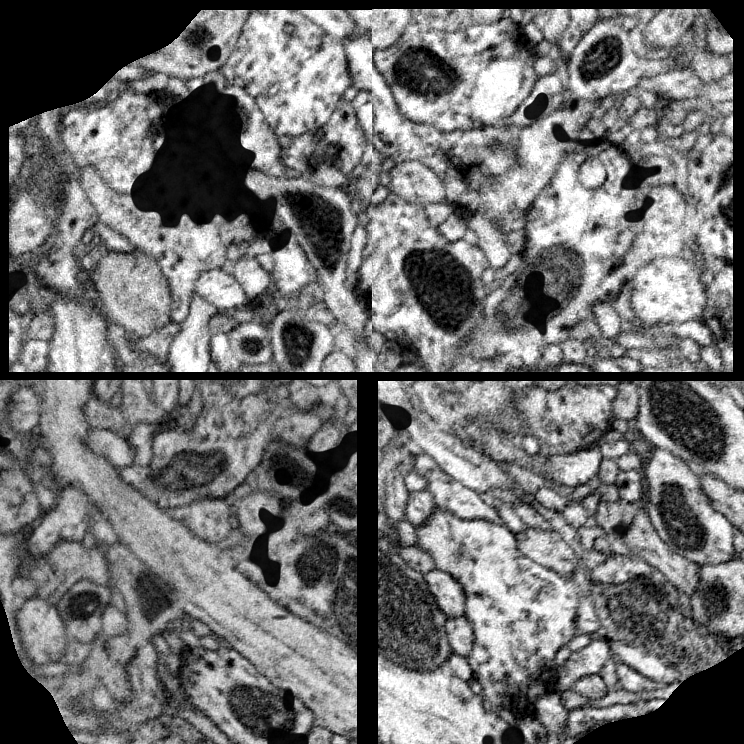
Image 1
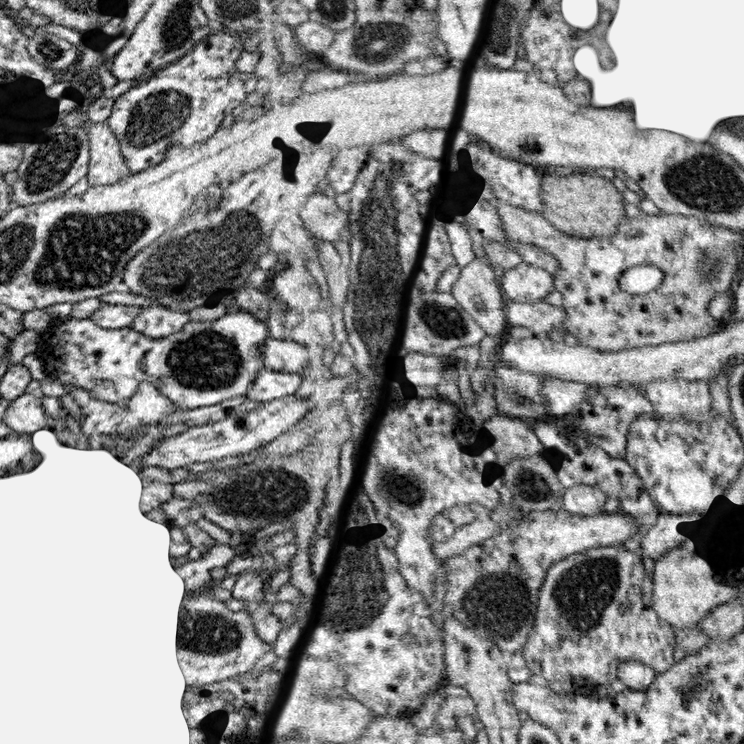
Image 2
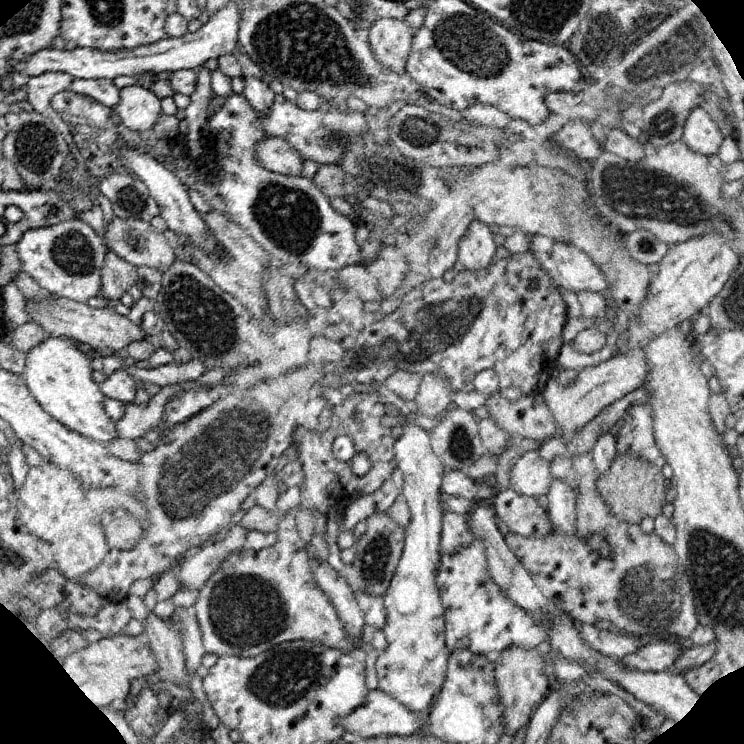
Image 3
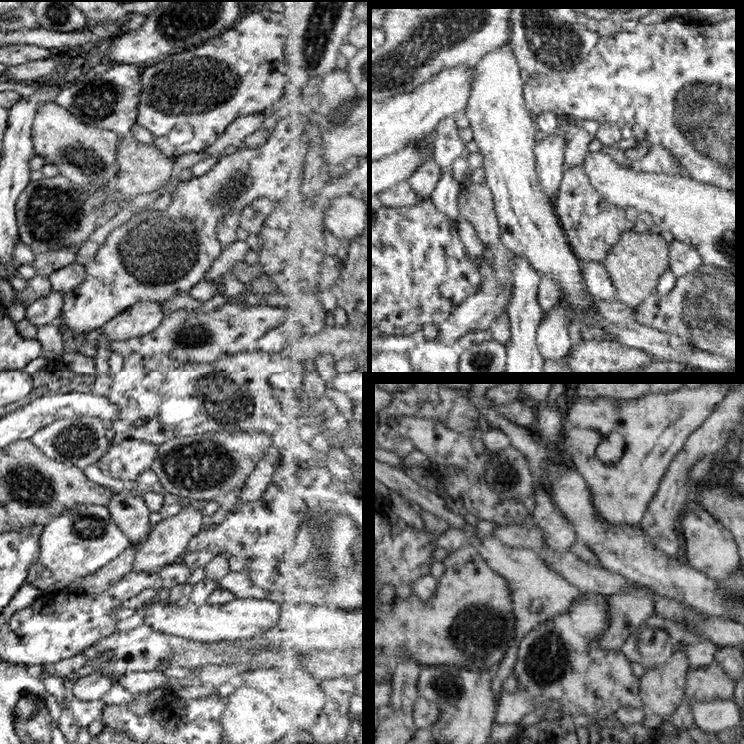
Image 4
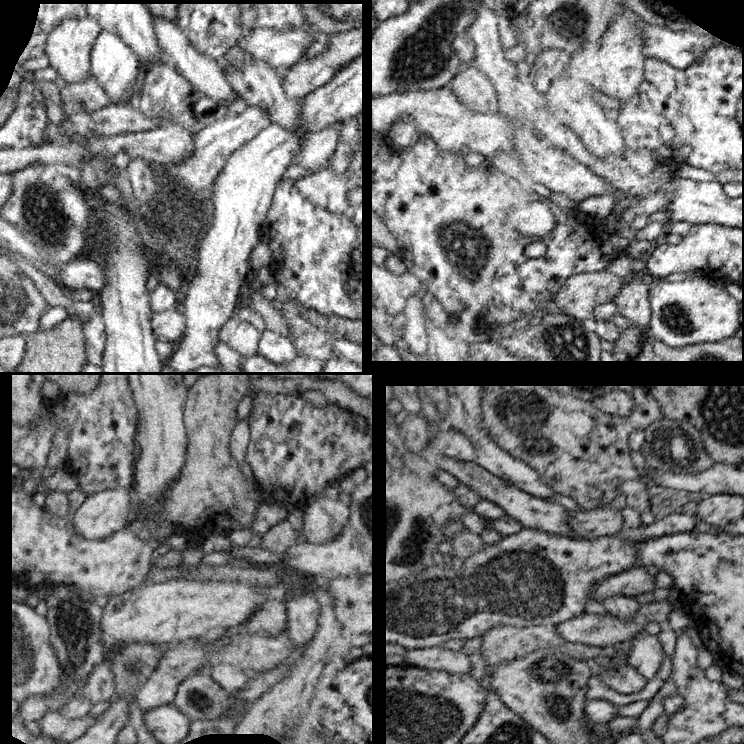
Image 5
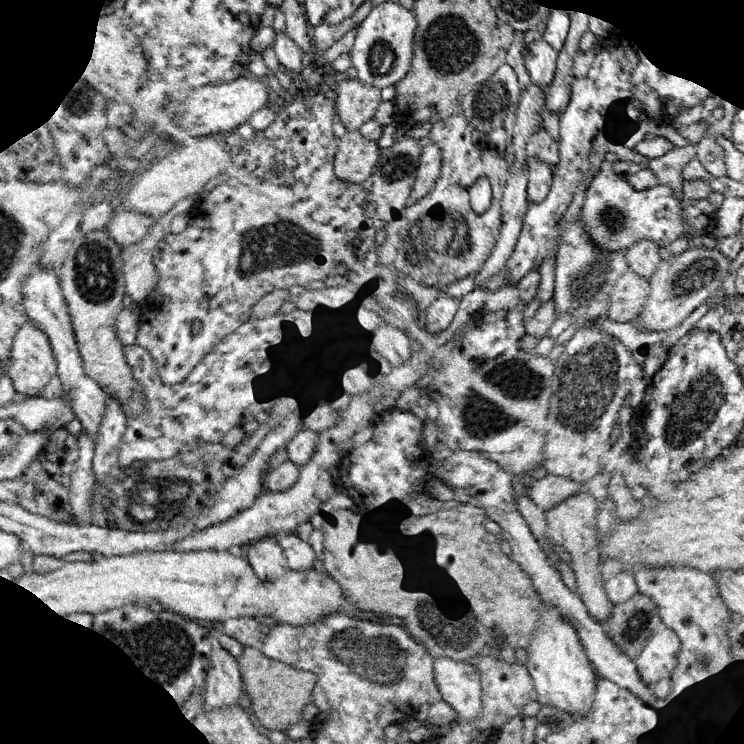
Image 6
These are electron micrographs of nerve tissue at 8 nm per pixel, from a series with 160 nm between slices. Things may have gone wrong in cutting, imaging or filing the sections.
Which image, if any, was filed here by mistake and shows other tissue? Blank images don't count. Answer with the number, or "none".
none

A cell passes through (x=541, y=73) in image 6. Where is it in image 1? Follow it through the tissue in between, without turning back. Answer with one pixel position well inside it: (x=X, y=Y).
(x=591, y=660)

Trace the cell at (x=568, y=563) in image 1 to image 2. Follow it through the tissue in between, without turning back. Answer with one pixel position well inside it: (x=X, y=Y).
(x=108, y=420)

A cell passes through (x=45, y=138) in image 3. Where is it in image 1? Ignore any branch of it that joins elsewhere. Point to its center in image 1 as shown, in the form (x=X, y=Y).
(x=721, y=606)

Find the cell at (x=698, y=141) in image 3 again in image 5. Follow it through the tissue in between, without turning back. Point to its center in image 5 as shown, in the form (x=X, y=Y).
(x=169, y=725)

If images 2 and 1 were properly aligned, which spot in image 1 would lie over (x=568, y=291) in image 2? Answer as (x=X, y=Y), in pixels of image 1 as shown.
(x=210, y=243)

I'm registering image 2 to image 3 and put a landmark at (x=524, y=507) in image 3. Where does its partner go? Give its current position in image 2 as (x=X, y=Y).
(x=557, y=315)

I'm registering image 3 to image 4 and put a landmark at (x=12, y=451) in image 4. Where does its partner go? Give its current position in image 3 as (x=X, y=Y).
(x=86, y=156)

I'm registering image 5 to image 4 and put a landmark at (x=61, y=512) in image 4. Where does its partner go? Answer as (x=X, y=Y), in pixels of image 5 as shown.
(x=702, y=356)

